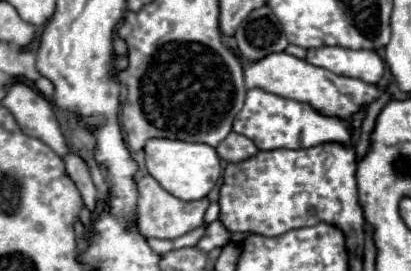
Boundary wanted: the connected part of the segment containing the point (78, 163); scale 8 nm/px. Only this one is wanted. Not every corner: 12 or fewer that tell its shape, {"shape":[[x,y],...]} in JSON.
{"shape":[[80,155],[62,157],[84,205],[94,211],[98,191]]}

